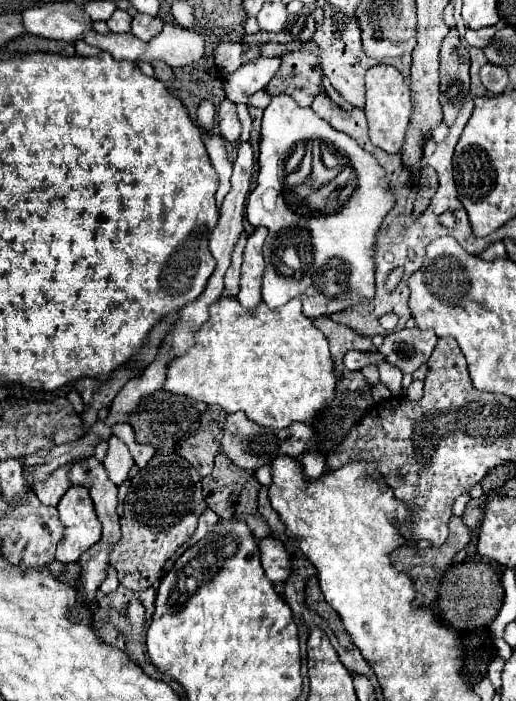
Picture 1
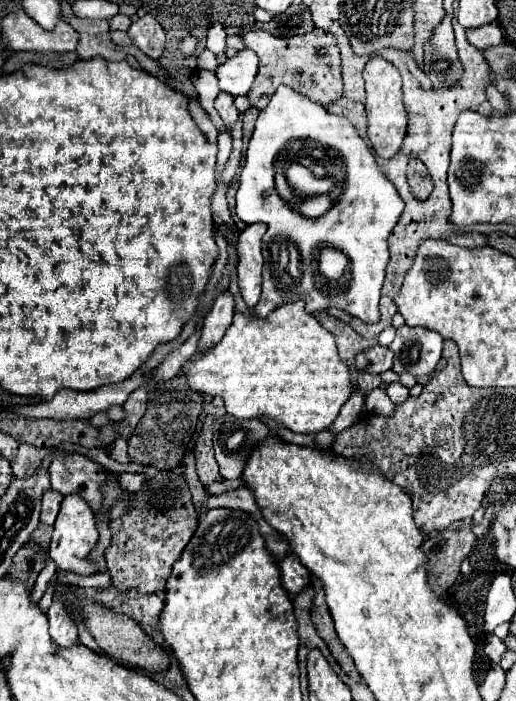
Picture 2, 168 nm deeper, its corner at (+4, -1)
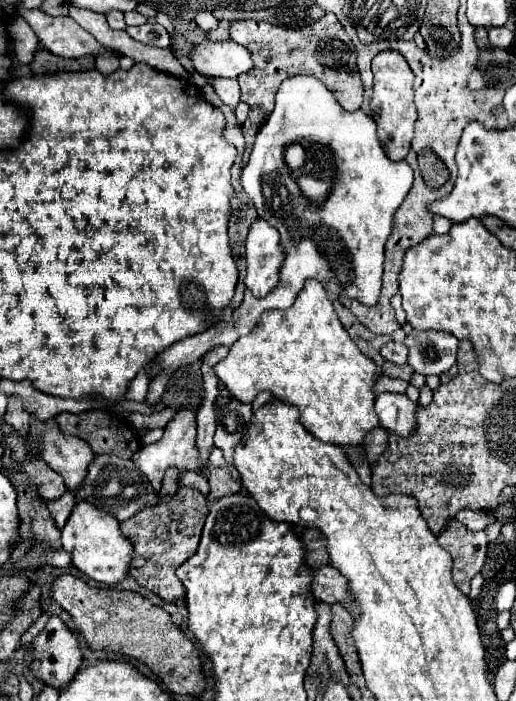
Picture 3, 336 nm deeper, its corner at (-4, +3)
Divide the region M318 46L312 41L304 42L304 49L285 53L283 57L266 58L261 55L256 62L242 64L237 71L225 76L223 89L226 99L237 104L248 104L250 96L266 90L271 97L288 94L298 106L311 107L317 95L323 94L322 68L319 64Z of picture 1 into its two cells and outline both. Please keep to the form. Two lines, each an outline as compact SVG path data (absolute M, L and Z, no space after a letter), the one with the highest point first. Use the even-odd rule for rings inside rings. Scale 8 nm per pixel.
M312 41L304 42L304 49L296 52L285 53L281 57L279 71L277 71L265 90L271 97L278 94L288 94L298 106L311 107L317 95L323 94L322 68L319 64L318 46Z
M261 55L256 62L242 64L237 71L225 76L223 89L226 99L237 104L248 104L250 96L265 87L279 71L281 57Z

